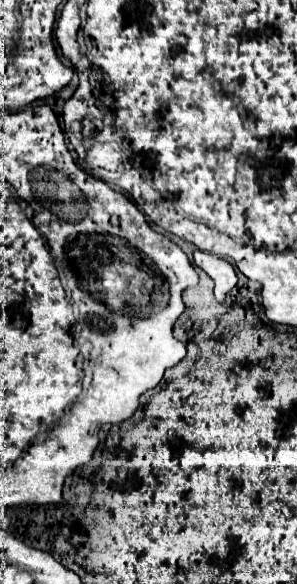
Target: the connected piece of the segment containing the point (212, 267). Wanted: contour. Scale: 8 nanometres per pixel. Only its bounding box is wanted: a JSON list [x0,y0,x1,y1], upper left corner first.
[194,250,238,302]

